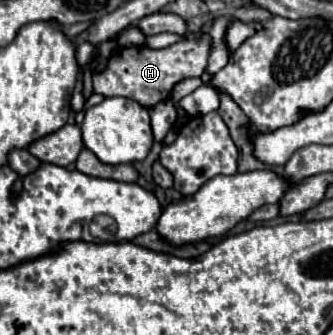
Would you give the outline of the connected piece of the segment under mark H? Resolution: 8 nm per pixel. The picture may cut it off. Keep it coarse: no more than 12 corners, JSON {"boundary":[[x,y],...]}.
{"boundary":[[210,34],[118,48],[94,92],[144,108],[208,66]]}

